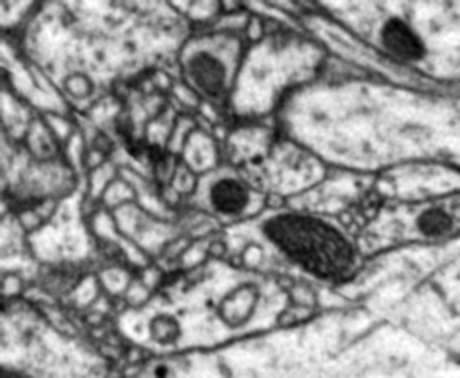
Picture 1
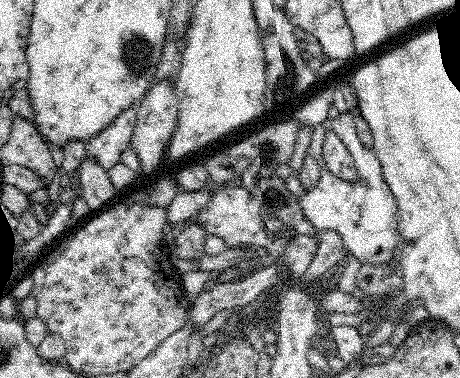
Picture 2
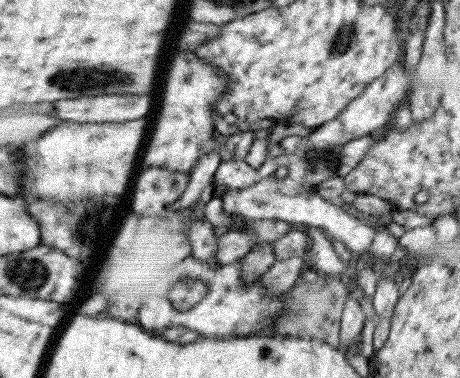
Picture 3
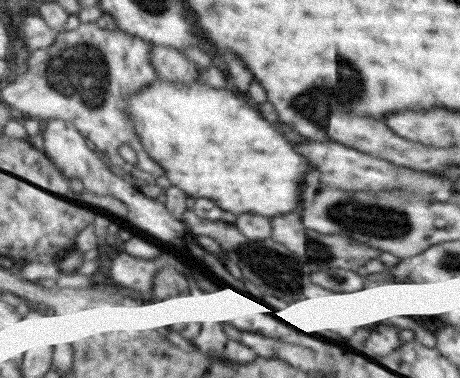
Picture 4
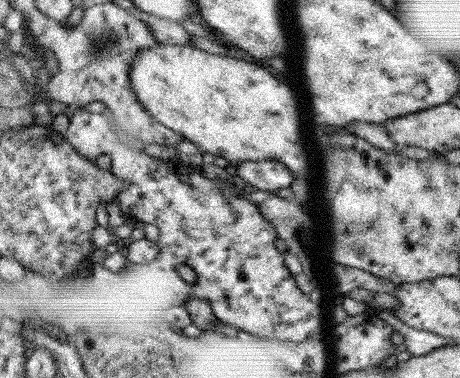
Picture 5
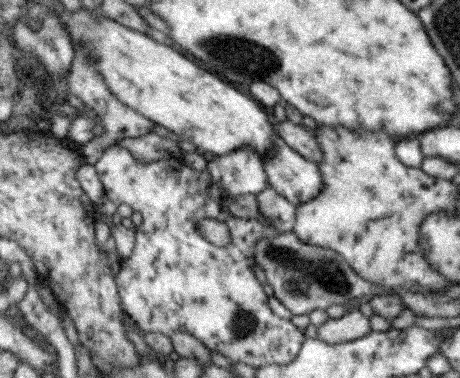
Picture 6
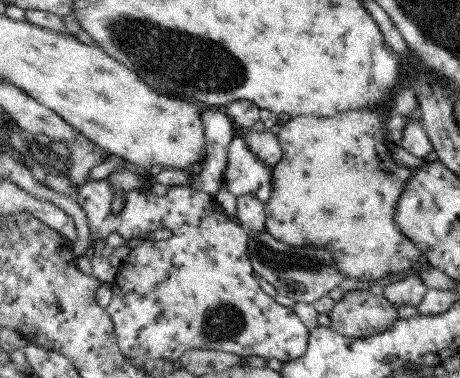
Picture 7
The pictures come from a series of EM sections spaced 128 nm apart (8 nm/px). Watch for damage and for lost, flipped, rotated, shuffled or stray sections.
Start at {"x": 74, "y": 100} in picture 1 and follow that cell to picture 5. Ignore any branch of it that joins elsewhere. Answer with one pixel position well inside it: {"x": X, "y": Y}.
{"x": 97, "y": 59}

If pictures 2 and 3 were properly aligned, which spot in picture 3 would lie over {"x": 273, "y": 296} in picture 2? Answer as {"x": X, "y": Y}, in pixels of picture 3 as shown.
{"x": 311, "y": 207}

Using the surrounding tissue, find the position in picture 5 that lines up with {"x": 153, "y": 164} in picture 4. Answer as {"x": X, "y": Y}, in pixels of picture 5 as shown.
{"x": 185, "y": 130}

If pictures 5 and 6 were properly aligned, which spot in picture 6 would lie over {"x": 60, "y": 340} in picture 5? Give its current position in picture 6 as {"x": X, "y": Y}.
{"x": 49, "y": 337}

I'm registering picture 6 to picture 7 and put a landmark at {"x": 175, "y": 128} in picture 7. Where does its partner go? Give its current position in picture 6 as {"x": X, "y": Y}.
{"x": 200, "y": 105}

